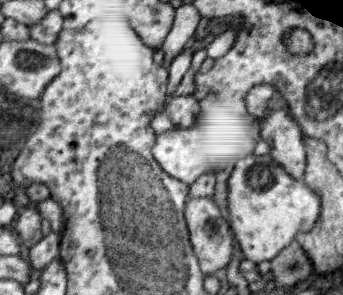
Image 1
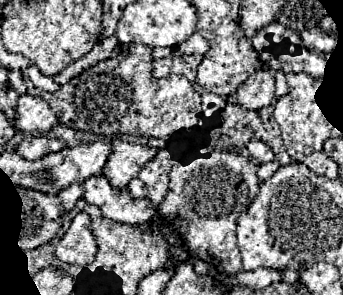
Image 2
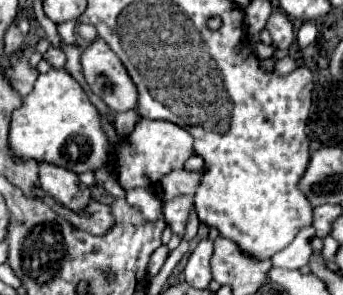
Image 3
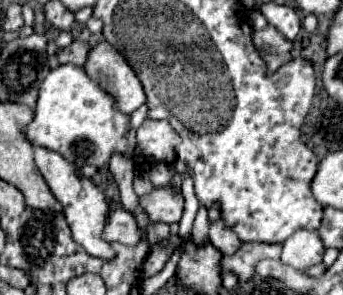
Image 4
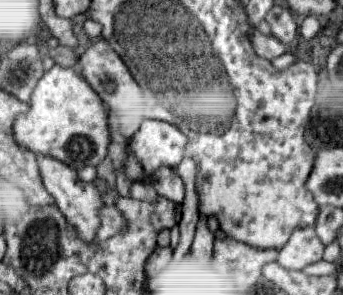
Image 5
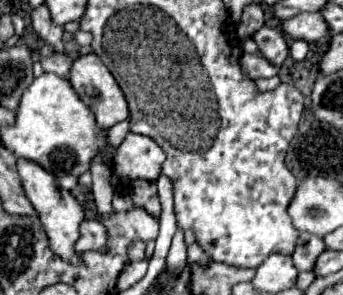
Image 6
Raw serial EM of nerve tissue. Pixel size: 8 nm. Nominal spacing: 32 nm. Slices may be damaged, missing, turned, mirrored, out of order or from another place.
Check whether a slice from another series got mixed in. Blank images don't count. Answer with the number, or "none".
2

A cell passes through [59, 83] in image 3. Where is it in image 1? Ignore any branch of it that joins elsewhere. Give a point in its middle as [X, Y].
[266, 207]

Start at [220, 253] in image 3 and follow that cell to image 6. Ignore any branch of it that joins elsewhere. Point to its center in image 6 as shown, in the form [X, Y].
[217, 282]

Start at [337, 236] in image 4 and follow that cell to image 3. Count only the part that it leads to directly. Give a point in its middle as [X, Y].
[324, 216]

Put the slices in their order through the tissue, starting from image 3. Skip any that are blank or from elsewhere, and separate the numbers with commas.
3, 1, 5, 6, 4

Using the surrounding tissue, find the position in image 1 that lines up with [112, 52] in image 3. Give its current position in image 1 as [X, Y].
[197, 257]

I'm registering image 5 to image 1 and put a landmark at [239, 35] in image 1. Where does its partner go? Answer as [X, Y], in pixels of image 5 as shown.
[144, 276]

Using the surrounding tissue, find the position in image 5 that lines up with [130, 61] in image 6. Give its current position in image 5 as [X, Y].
[142, 47]

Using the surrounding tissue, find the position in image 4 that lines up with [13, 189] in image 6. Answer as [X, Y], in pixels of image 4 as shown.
[34, 182]

